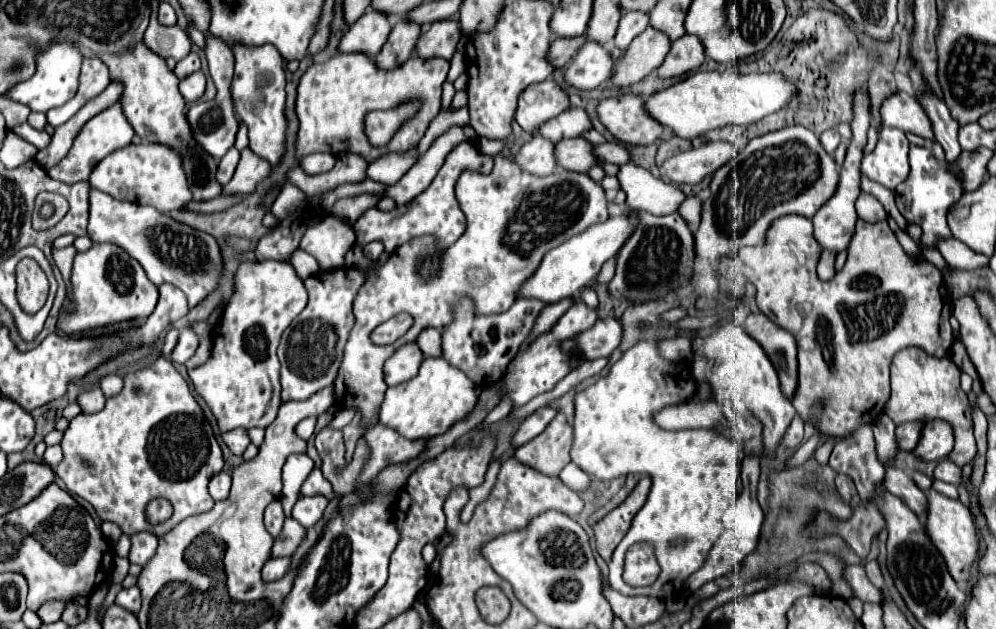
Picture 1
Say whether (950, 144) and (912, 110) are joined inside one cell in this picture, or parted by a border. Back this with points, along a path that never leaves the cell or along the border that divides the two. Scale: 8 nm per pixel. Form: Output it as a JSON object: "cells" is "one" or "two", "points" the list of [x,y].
{"cells":"two","points":[[915,95],[919,99],[919,102],[923,105],[923,108],[925,108],[927,114],[929,115],[929,118],[931,119],[936,141]]}

